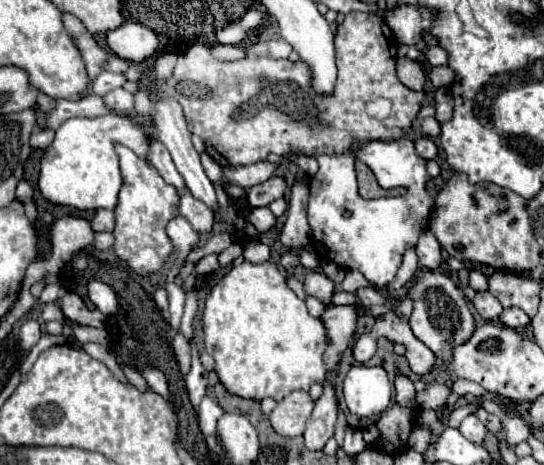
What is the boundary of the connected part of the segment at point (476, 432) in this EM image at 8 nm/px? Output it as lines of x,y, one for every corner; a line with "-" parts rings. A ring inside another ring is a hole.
467,415
467,417
461,421
459,431
461,431
461,435
463,435
465,439
469,439
469,441
475,443
475,445
483,445
485,435
487,435
485,425
483,425
475,415

